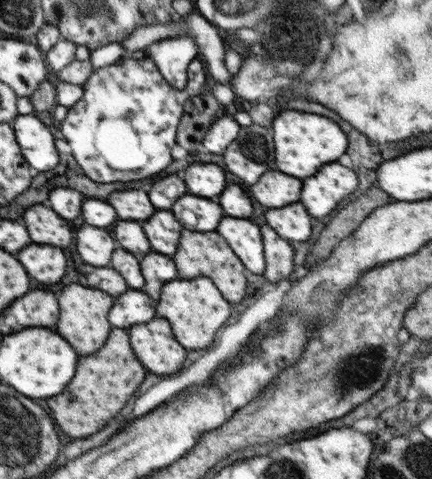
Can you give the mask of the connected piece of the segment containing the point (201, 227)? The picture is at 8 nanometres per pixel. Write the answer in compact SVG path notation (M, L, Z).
M184 195L180 197L174 207L172 207L176 219L180 221L184 211L192 211L196 215L196 223L194 227L190 227L192 231L214 231L222 219L222 207L218 203L214 203L212 199L204 199L204 197L196 197L196 195Z

